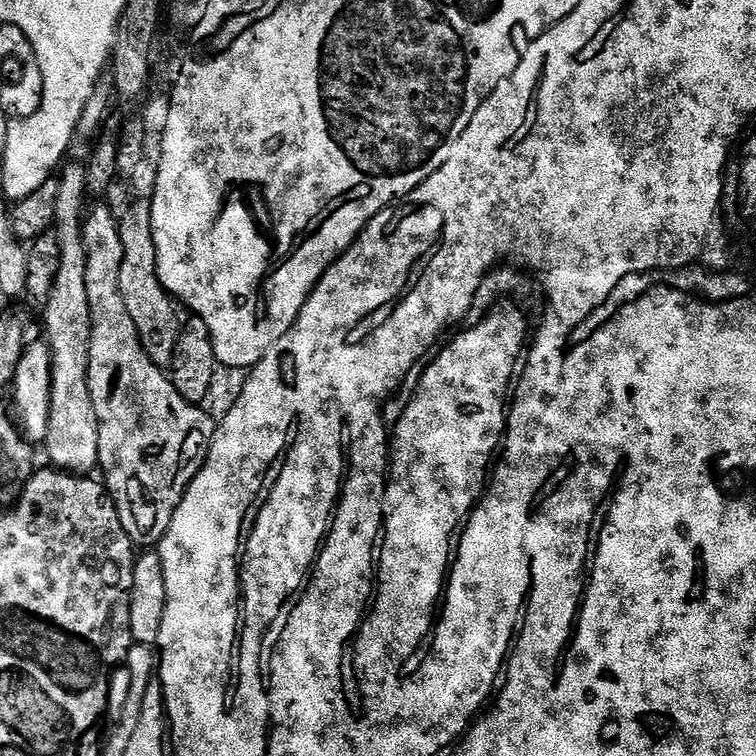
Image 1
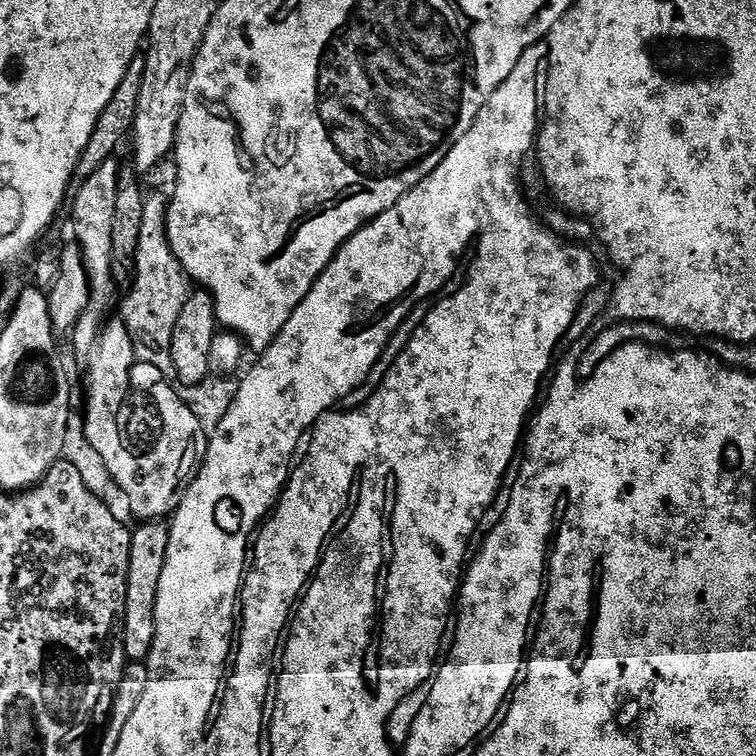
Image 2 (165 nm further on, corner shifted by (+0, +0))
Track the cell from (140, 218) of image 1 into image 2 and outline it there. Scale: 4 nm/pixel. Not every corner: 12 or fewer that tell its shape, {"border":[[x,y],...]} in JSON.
{"border":[[168,200],[142,206],[122,319],[137,361],[174,377],[170,342],[189,278]]}

